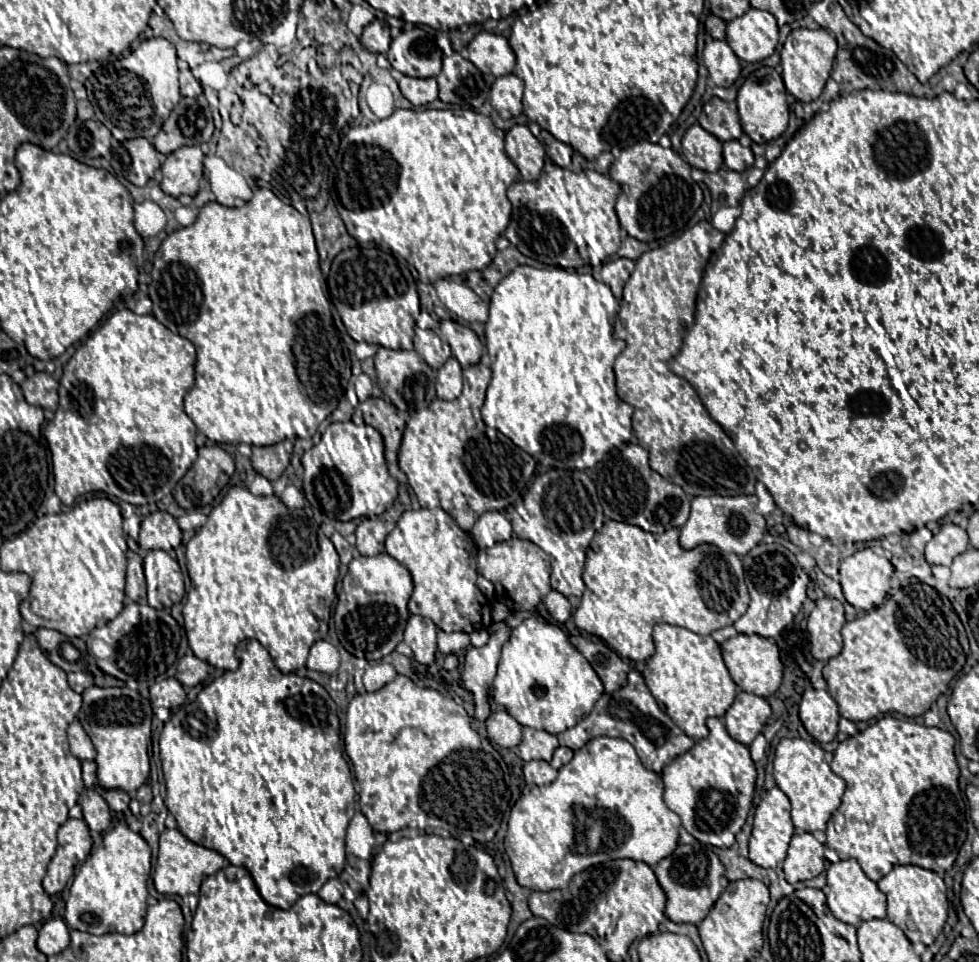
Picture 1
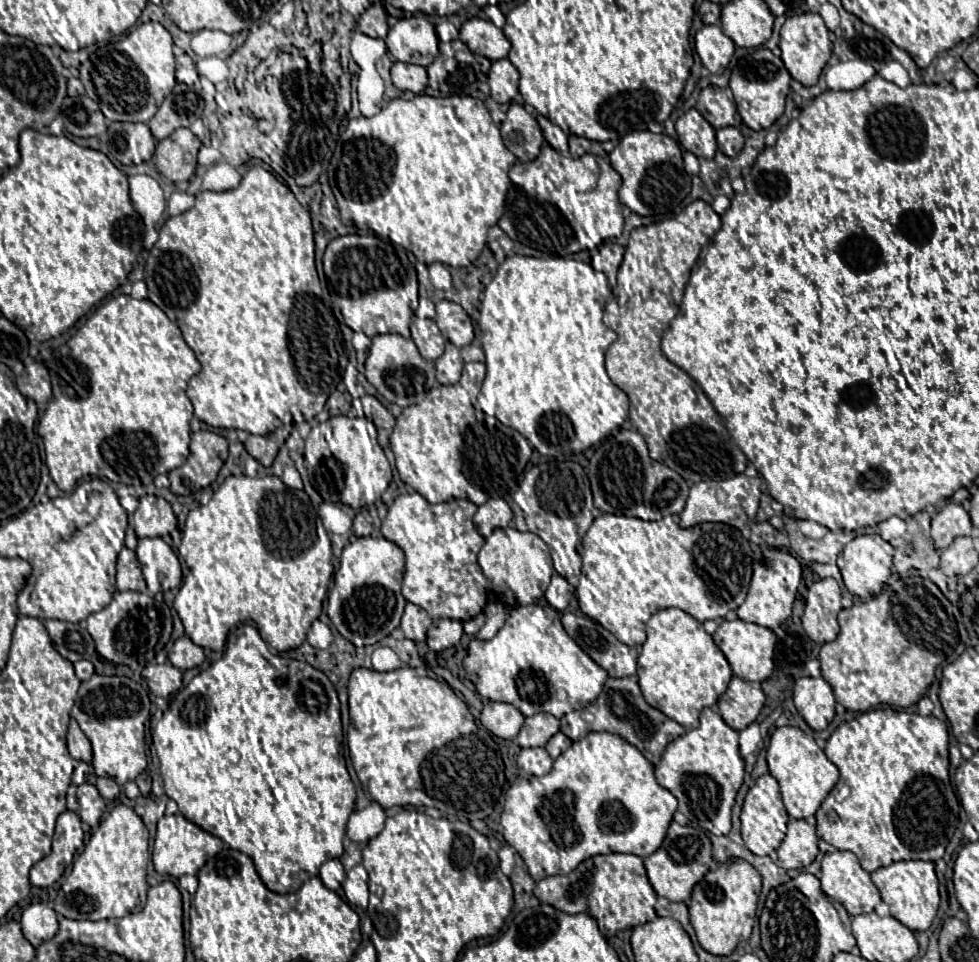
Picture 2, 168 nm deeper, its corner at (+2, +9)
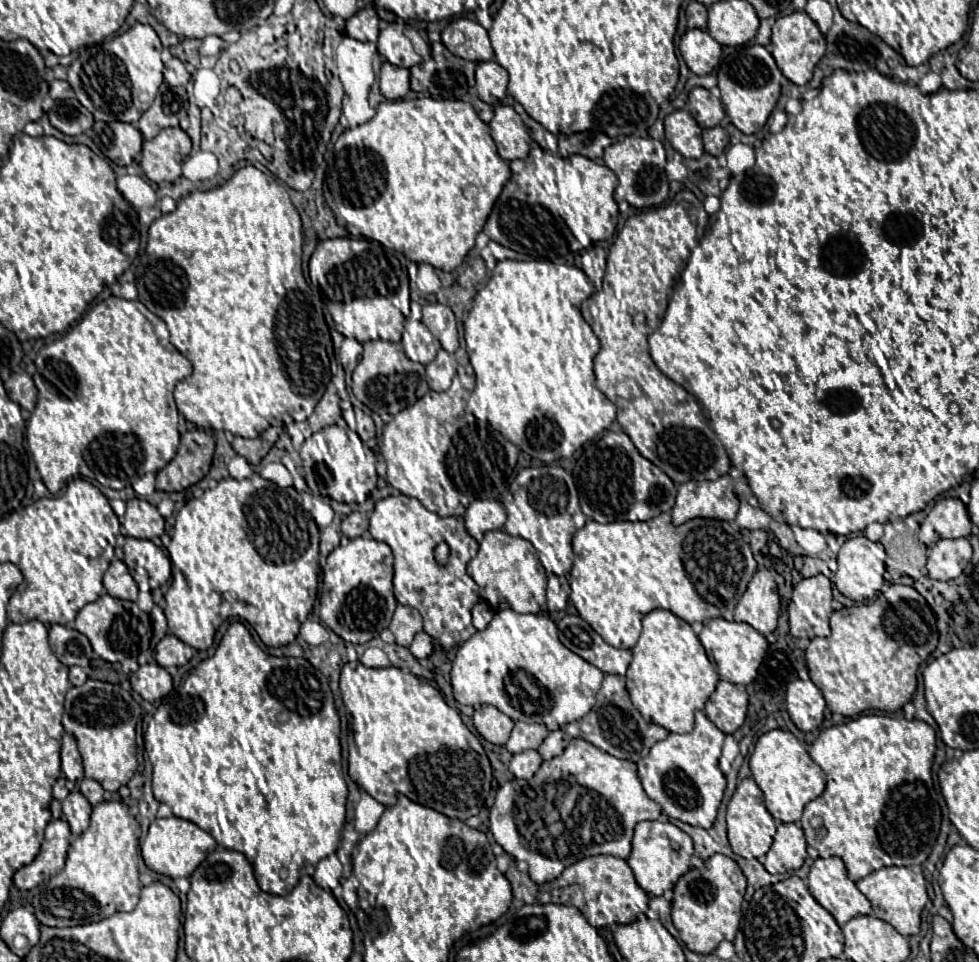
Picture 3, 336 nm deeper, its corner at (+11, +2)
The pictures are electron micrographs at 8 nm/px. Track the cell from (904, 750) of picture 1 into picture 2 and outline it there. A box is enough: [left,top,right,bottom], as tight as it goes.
[817,706,959,872]

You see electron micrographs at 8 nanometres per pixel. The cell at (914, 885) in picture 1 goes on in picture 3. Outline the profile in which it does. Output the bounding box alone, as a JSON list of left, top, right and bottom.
[856,867,928,937]

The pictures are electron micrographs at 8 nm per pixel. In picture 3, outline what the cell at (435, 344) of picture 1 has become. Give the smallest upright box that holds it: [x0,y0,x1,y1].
[402,319,438,365]

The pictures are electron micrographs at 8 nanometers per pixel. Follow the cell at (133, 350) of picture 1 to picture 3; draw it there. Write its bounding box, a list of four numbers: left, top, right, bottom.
[26,297,192,493]

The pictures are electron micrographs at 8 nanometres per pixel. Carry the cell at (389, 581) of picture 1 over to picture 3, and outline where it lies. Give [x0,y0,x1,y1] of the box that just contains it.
[320,537,398,643]

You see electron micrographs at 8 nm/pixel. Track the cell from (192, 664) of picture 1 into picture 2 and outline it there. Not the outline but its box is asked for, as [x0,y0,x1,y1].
[169,636,205,672]

